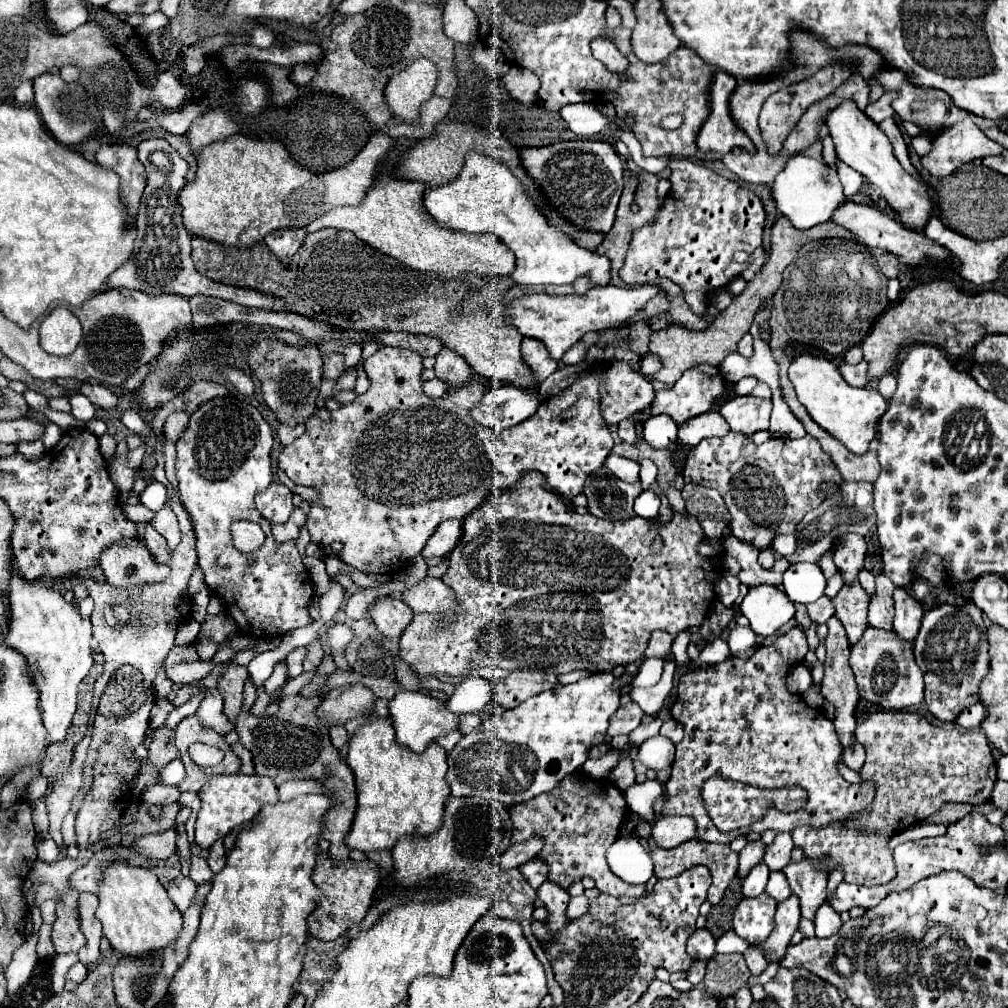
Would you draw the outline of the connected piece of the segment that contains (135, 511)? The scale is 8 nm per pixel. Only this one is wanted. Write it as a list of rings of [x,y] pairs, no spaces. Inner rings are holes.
[[[122,504],[122,510],[126,514],[126,518],[130,518],[132,522],[136,524],[146,524],[150,522],[150,518],[154,518],[154,510],[146,508],[144,504],[136,504],[136,506],[130,506],[130,504]]]

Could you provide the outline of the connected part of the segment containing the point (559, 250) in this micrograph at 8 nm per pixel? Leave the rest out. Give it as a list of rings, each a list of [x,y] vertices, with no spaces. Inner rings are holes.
[[[470,150],[458,178],[442,186],[428,186],[422,202],[442,228],[470,234],[492,232],[498,236],[516,256],[516,268],[510,274],[516,284],[572,284],[578,278],[586,278],[590,286],[610,284],[610,258],[596,250],[582,248],[560,228],[552,226],[518,176],[498,160],[488,158],[488,154]]]

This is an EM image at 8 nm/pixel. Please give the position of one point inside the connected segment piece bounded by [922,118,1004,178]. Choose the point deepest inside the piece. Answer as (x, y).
(963, 142)

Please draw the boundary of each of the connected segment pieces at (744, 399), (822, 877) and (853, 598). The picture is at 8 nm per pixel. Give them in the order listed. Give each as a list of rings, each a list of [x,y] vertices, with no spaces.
[[[738,396],[728,400],[720,414],[728,422],[730,430],[752,434],[758,430],[768,430],[768,420],[772,412],[770,398],[756,398],[756,396]]]
[[[824,856],[818,864],[810,858],[800,862],[790,862],[782,872],[786,874],[792,892],[800,898],[802,918],[814,920],[818,908],[826,898],[826,882],[828,882],[828,864],[830,858]]]
[[[852,582],[852,586],[842,586],[842,590],[832,598],[836,616],[844,624],[850,644],[854,644],[868,626],[868,602],[868,592],[860,586],[860,582]]]

